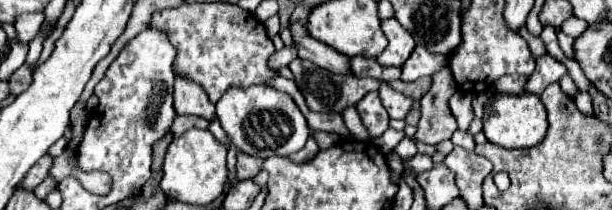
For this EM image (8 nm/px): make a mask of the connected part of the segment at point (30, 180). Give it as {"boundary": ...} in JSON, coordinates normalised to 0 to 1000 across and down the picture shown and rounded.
{"boundary":[[[74,733],[74,743],[44,819],[44,838],[41,838],[38,867],[31,876],[31,895],[38,895],[38,905],[57,905],[57,895],[80,838],[83,781],[87,781],[87,762]]]}

